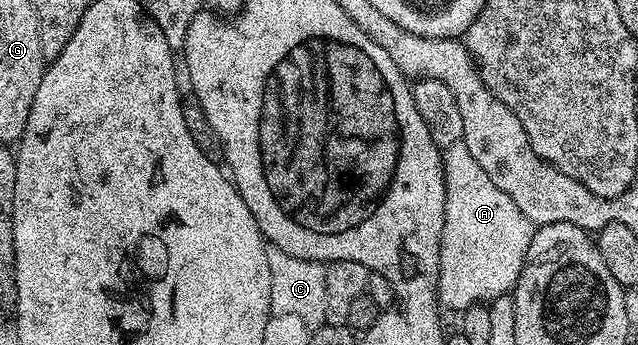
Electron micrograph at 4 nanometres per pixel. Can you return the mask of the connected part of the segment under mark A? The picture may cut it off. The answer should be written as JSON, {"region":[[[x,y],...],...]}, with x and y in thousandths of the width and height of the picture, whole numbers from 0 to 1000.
{"region":[[[730,414],[697,429],[693,496],[699,507],[699,591],[690,687],[687,875],[694,893],[707,890],[723,907],[737,887],[762,884],[804,846],[840,658],[809,606],[796,559],[771,536],[771,513],[752,490]]]}

